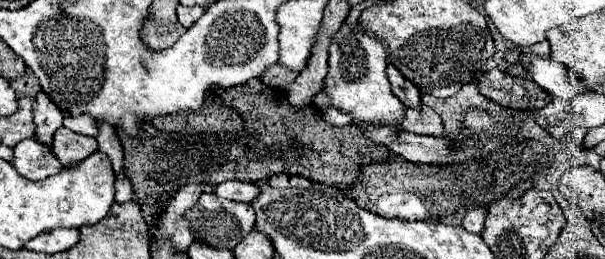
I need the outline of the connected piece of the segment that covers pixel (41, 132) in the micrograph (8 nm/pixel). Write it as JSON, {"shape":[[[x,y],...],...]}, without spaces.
{"shape":[[[39,91],[35,95],[35,103],[33,103],[33,117],[35,117],[35,137],[41,143],[47,143],[51,147],[51,139],[53,133],[63,125],[63,111],[59,111],[59,107],[49,99],[49,95],[45,91]]]}

